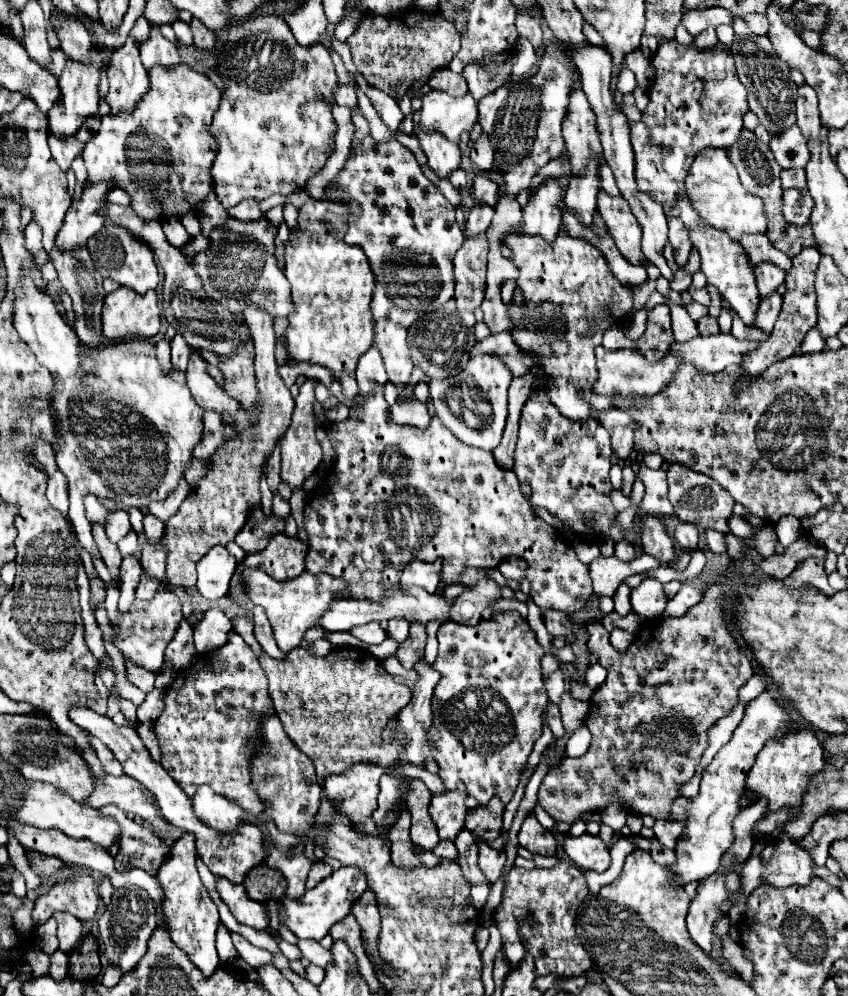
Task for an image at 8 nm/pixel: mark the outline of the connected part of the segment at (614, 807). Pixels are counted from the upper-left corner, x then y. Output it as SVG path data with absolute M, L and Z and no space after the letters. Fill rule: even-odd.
M616 803L607 806L601 814L601 823L612 827L614 831L619 831L626 824L626 819L627 812Z

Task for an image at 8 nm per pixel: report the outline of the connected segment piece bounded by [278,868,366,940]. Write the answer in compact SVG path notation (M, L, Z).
M338 868L332 872L332 876L324 878L318 886L312 890L306 890L300 900L292 900L288 896L282 896L278 900L278 918L280 924L290 928L298 938L312 938L312 940L322 940L328 930L342 920L352 904L362 896L366 890L366 876L358 868Z

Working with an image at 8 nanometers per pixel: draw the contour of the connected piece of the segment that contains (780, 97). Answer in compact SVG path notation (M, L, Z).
M732 16L732 18L734 18L732 26L736 32L736 40L734 40L730 50L732 50L734 60L736 60L738 78L748 90L750 110L758 116L760 124L770 134L780 134L780 132L784 132L796 124L794 104L796 104L798 88L794 88L794 84L790 80L790 68L784 62L780 62L780 58L774 54L772 44L766 36L752 34L742 16Z

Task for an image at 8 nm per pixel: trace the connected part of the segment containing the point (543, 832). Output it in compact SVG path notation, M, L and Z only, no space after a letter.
M528 814L526 820L522 822L522 828L518 832L518 842L520 846L528 848L532 854L542 854L542 856L554 856L556 854L556 840L552 830L546 830L534 814Z

